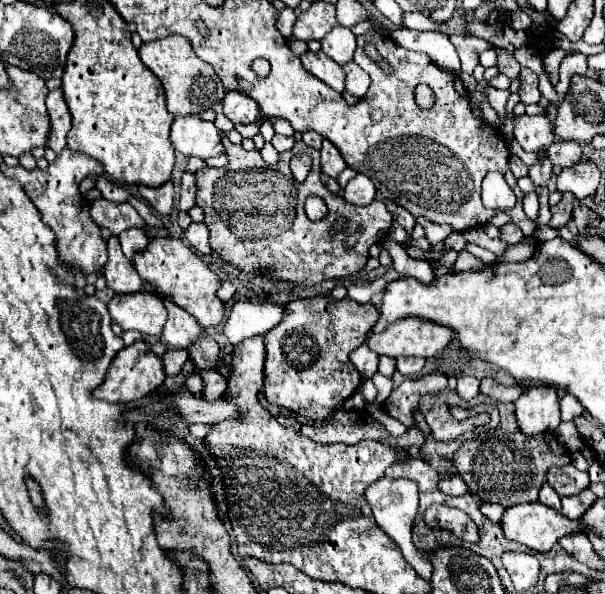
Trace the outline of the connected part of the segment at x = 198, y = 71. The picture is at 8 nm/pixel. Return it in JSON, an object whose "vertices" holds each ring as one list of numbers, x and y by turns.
{"vertices":[[169,35,157,41,143,43,139,49,139,57,163,83,165,95,167,95,167,109,175,117,203,113,207,109,217,107,225,97,225,87,217,77,215,69,209,63,201,61,195,55,191,43,179,35]]}

